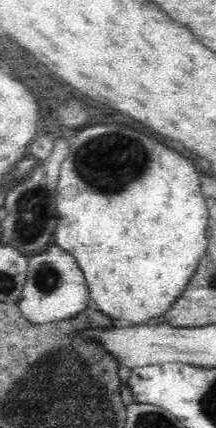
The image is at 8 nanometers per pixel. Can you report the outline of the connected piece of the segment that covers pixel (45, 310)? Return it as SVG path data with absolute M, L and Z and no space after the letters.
M53 243L47 250L31 254L25 288L17 305L29 321L36 323L73 318L84 312L88 306L92 306L87 279L77 262L77 257Z

